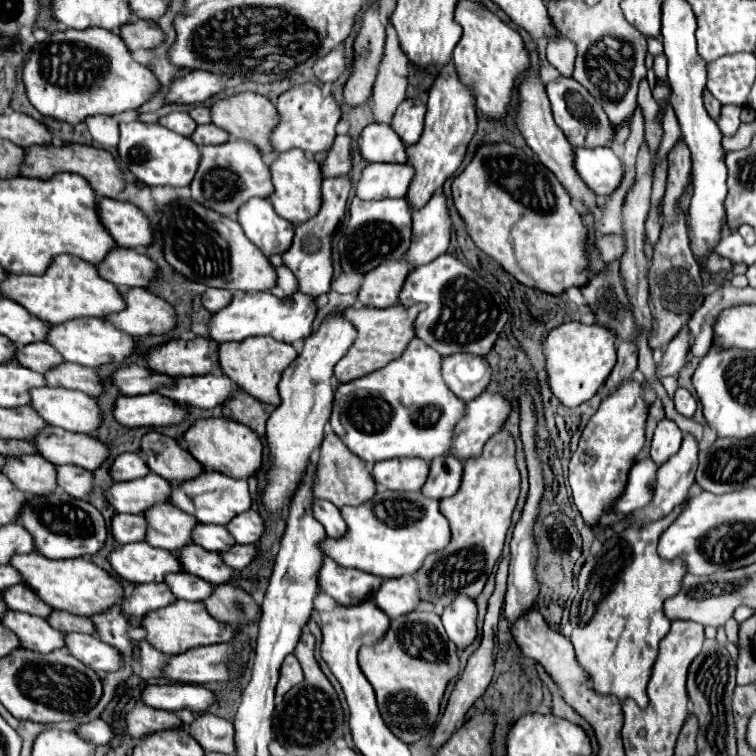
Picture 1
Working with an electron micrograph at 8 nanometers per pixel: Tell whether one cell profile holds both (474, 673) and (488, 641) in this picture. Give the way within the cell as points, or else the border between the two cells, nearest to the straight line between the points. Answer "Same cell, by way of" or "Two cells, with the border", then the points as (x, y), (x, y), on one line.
Same cell, by way of (482, 657)

